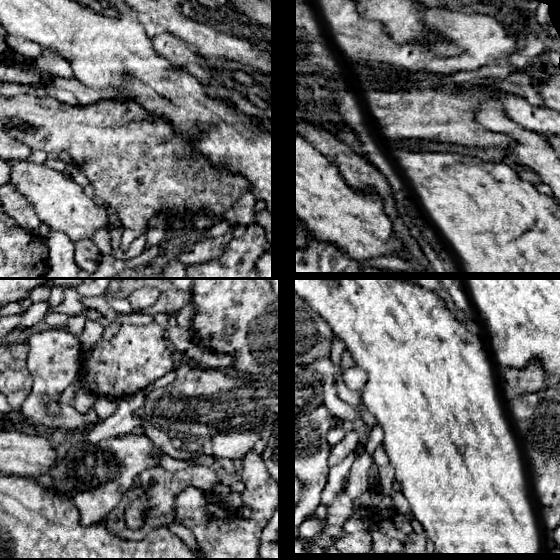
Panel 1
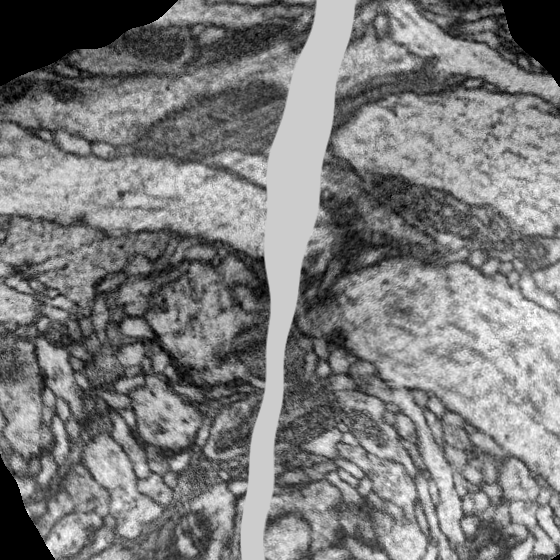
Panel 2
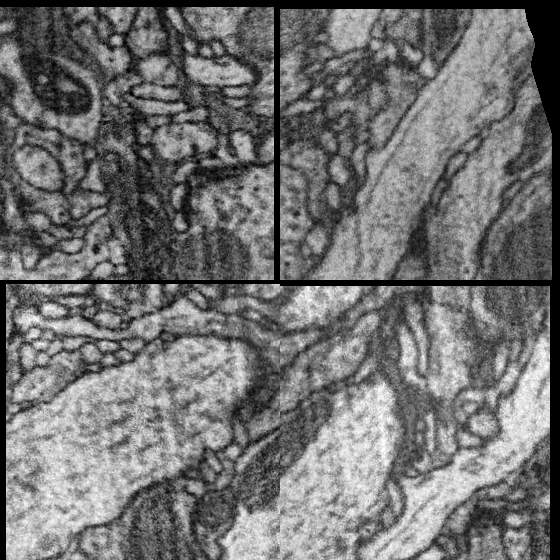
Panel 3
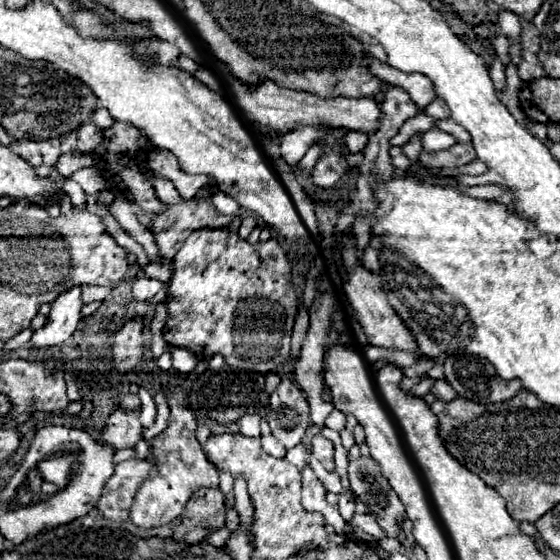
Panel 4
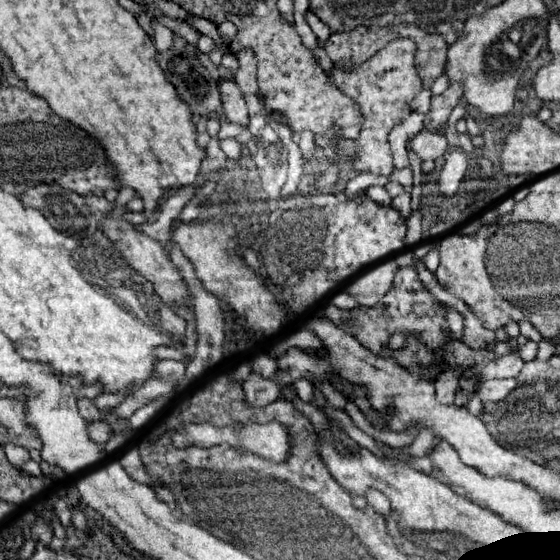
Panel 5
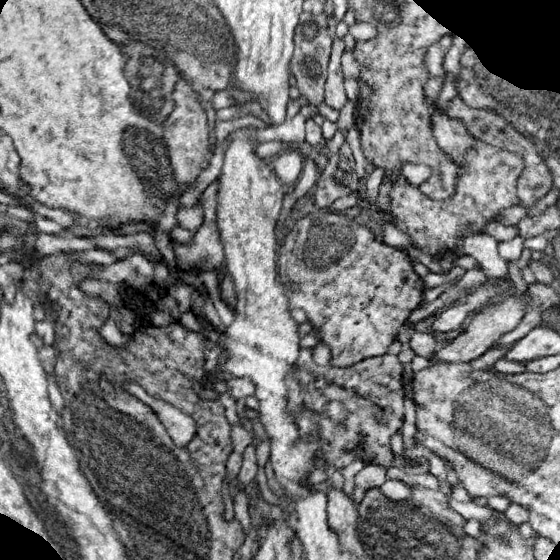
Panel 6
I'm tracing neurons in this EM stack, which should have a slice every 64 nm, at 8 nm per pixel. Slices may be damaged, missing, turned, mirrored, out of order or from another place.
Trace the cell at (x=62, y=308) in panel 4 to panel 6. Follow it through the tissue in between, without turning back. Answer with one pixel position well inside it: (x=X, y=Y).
(x=542, y=341)

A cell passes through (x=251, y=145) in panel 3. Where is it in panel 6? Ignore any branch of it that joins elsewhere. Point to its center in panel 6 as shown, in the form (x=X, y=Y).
(x=422, y=344)

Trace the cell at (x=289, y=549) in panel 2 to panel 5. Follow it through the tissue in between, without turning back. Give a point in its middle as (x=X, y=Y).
(x=382, y=86)

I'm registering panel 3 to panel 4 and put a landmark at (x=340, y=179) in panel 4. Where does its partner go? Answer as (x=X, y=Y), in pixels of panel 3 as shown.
(x=379, y=361)

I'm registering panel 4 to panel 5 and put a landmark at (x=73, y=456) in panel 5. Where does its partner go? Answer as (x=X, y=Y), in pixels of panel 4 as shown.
(x=510, y=145)

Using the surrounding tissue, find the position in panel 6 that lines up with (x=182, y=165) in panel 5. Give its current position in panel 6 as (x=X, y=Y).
(x=270, y=111)

